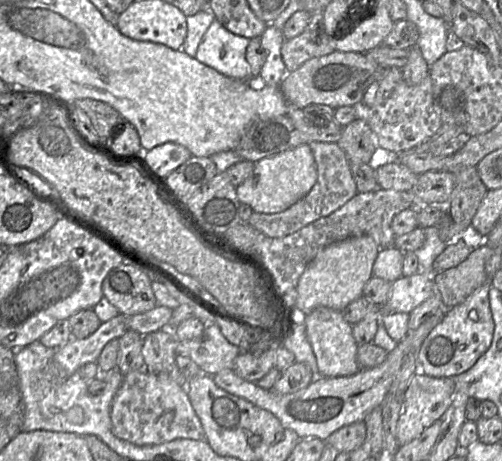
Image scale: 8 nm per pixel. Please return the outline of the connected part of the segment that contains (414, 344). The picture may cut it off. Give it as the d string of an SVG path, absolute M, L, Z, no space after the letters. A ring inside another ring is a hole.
M443 309L416 330L409 331L380 365L361 369L348 377L316 377L306 388L295 393L282 395L263 389L255 382L242 379L233 370L223 370L213 375L213 379L216 385L226 392L271 412L284 428L293 430L301 439L319 438L326 441L335 431L364 421L374 408L381 406L405 358L411 352L418 352L425 338L442 321L445 311L446 309Z

